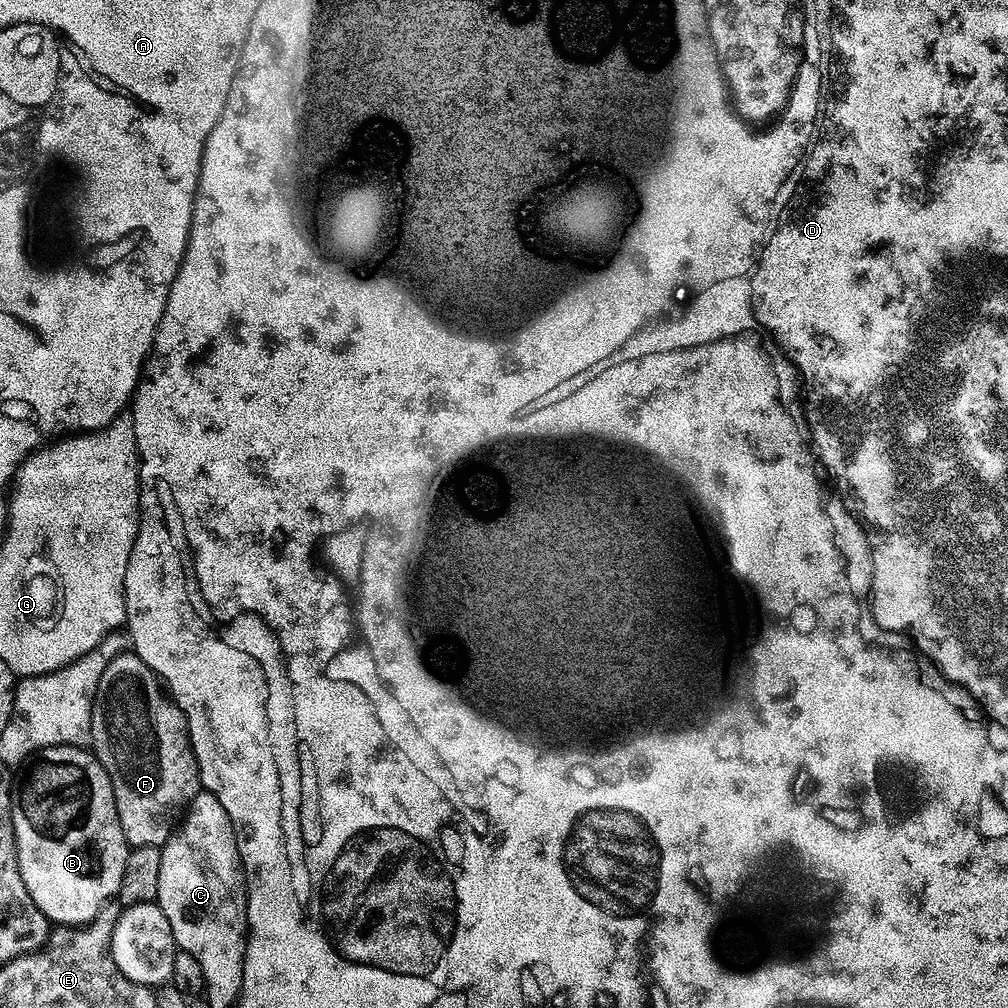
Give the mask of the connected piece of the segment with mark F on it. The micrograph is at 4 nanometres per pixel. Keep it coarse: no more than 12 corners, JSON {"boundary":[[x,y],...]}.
{"boundary":[[129,650],[91,751],[122,834],[160,848],[201,791],[188,717]]}

